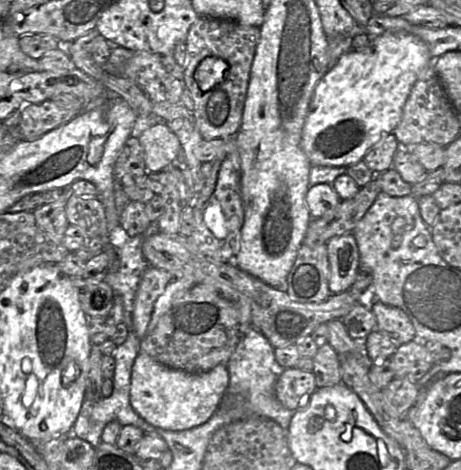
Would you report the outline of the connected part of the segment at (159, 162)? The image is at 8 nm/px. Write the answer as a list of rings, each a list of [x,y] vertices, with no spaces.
[[[159,121],[142,131],[138,140],[143,148],[146,170],[153,173],[174,162],[181,147],[178,137]]]

